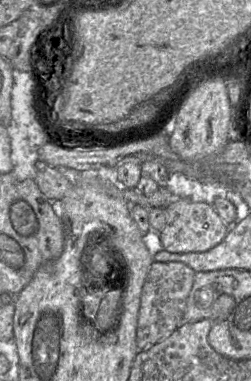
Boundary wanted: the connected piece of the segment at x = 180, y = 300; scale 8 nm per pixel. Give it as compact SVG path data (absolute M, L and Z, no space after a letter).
M152 262L141 295L137 325L139 351L164 340L183 322L186 302L193 286L195 273L191 267L182 262Z

